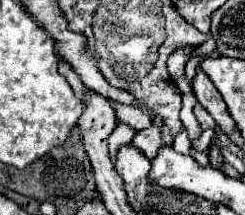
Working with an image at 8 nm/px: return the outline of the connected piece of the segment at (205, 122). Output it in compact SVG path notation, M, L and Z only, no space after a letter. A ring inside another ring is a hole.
M200 104L194 106L194 114L196 114L196 120L198 120L198 124L200 124L200 130L206 130L206 128L214 128L214 126L216 126L214 118L212 118Z

